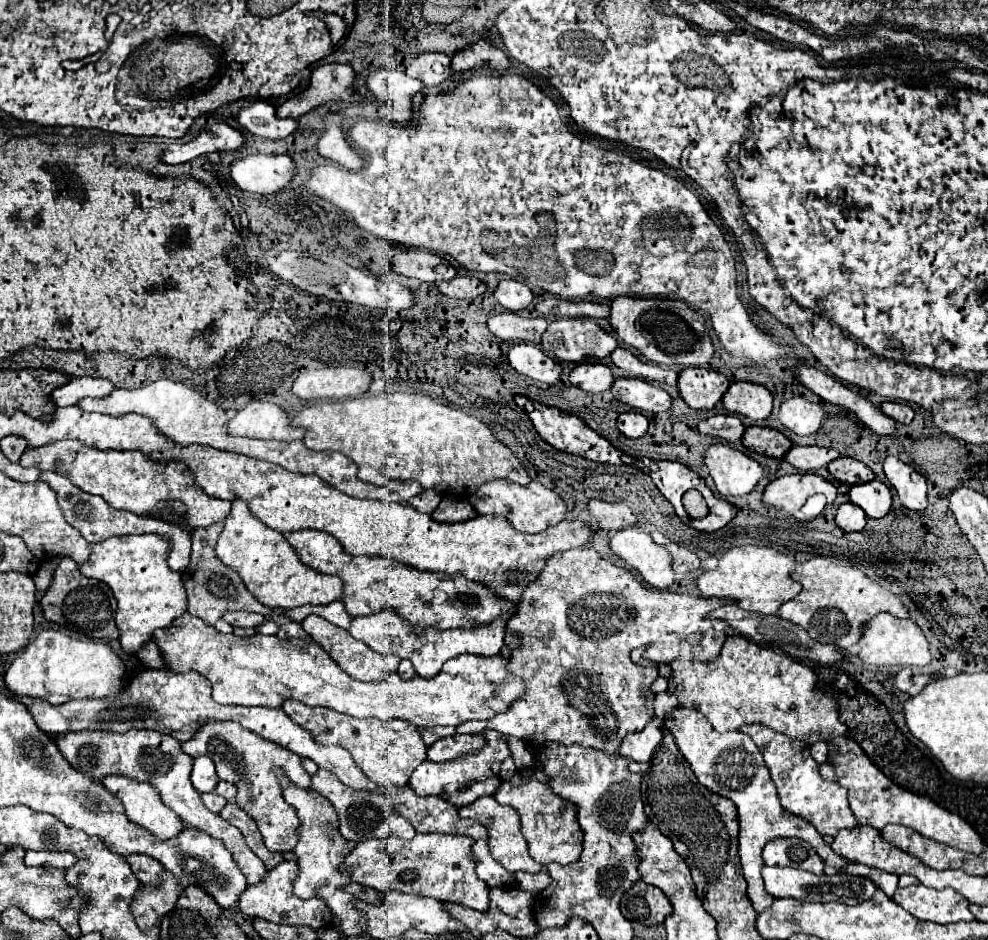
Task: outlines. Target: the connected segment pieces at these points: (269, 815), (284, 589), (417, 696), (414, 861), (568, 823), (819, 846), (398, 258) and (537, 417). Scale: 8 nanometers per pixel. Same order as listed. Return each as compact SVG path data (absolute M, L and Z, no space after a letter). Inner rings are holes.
M209 722L203 724L195 736L187 742L181 742L181 748L185 754L197 758L197 756L209 756L215 762L217 774L221 780L233 782L237 786L237 798L235 804L241 806L259 826L259 832L263 836L263 842L273 852L287 852L293 850L297 844L295 830L299 828L299 818L283 800L279 780L271 766L279 766L285 770L285 774L295 782L299 788L309 788L309 774L301 766L301 758L293 754L291 750L283 746L275 746L273 742L261 738L259 734L253 734L251 730L245 730L237 726L237 722Z
M233 500L231 512L225 520L225 528L215 546L217 558L239 572L245 586L253 596L271 608L291 610L303 604L329 604L341 600L341 580L333 576L319 574L305 566L295 554L295 550L285 542L283 534L261 524L251 512L247 502Z
M185 612L177 618L169 628L161 628L153 632L153 640L161 650L161 656L171 672L199 672L213 684L213 698L219 704L241 704L241 706L269 706L281 708L283 700L299 700L307 706L325 706L341 714L349 714L355 718L377 718L377 720L407 720L417 728L427 726L459 726L467 720L489 720L499 712L505 712L515 700L525 694L525 682L507 670L507 658L501 654L495 656L477 656L477 654L461 654L445 662L441 672L427 680L415 676L411 680L401 680L397 674L389 674L389 678L379 682L359 682L345 674L331 656L311 638L309 640L281 640L277 636L249 636L239 638L235 634L221 634L213 626L205 624L201 618Z
M415 834L413 840L399 840L393 836L371 838L355 846L341 864L341 870L347 872L353 882L381 892L401 890L405 894L421 894L441 902L455 902L473 910L487 910L489 886L485 886L473 870L473 858L469 856L471 846L473 838L449 834Z
M525 768L519 770L509 782L503 782L499 790L495 792L495 800L499 804L513 806L521 816L521 832L527 840L529 856L547 866L549 862L569 864L577 862L583 850L583 830L577 822L577 808L553 794L549 786L549 776L545 776L537 768Z
M675 708L671 714L665 716L663 726L673 734L677 748L691 764L697 780L705 788L735 802L737 812L739 812L739 856L741 856L743 876L747 882L747 896L759 914L765 912L775 900L765 890L763 878L761 878L761 868L763 868L761 852L767 842L771 842L775 838L801 838L801 840L807 840L817 850L817 854L821 856L821 860L827 866L841 870L847 864L845 858L835 854L821 840L821 834L813 826L809 826L809 822L795 818L795 814L781 810L781 804L779 804L779 798L775 792L775 784L769 776L769 768L763 760L763 754L747 734L743 734L739 730L717 732L717 730L713 730L713 726L709 726L707 718L701 716L701 712L689 710L689 708Z
M401 252L393 258L393 270L397 274L419 278L423 282L435 282L435 280L451 280L455 278L455 268L441 256L429 254L429 252ZM437 266L445 266L443 274L437 274Z
M521 394L515 396L515 402L517 402L519 408L527 410L527 414L529 414L535 430L539 432L539 436L545 442L549 442L553 448L563 450L563 452L569 452L569 454L577 454L577 456L583 456L583 458L595 460L595 462L617 462L619 460L619 450L609 440L605 440L603 436L599 436L597 432L593 432L579 416L569 414L569 412L563 412L563 410L553 408L553 406L531 402L529 398L525 398Z

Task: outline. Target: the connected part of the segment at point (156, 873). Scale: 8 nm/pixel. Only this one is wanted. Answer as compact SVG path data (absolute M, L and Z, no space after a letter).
M129 854L129 856L125 856L125 860L129 862L133 874L139 878L141 884L157 884L159 882L163 866L157 860L153 860L151 856Z

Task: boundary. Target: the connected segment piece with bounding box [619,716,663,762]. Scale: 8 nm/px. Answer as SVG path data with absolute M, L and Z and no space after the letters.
M655 716L641 732L629 734L623 740L623 744L619 746L619 754L635 762L649 762L653 750L661 744L661 740L663 740L663 728L661 728L661 720Z

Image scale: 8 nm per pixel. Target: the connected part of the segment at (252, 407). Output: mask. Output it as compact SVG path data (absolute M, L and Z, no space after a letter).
M251 402L243 410L237 410L231 416L227 430L233 436L249 436L249 438L261 438L261 440L279 440L279 442L293 442L305 436L305 428L293 428L287 412L271 402Z

